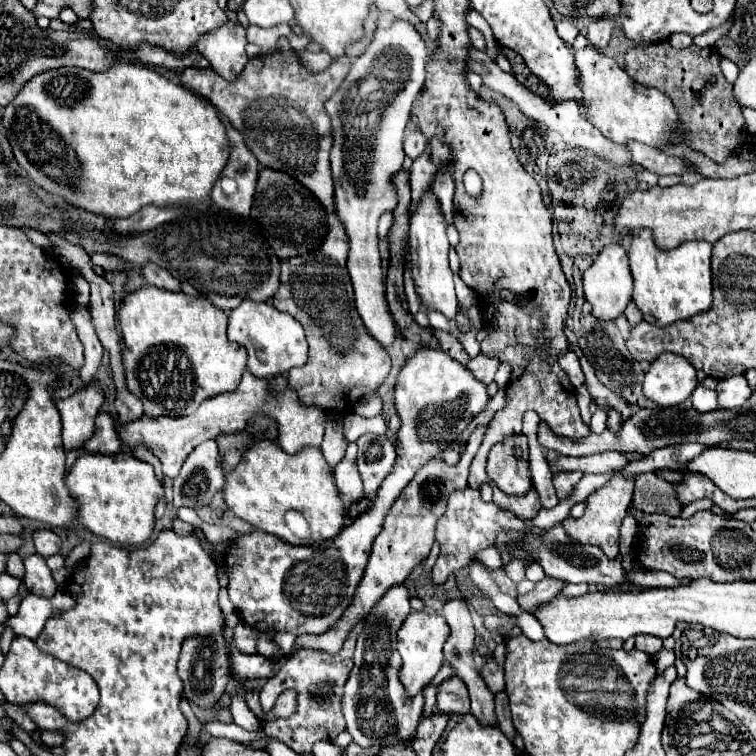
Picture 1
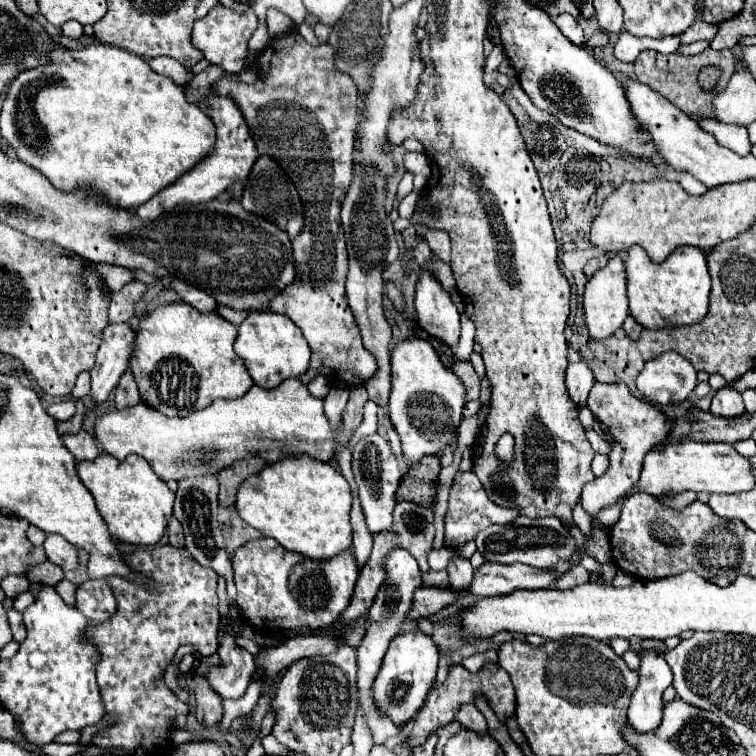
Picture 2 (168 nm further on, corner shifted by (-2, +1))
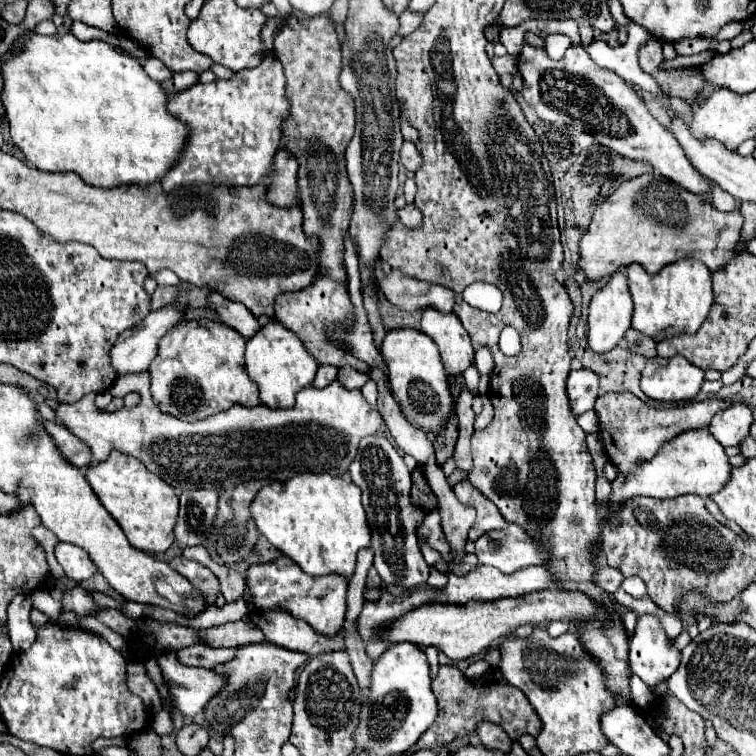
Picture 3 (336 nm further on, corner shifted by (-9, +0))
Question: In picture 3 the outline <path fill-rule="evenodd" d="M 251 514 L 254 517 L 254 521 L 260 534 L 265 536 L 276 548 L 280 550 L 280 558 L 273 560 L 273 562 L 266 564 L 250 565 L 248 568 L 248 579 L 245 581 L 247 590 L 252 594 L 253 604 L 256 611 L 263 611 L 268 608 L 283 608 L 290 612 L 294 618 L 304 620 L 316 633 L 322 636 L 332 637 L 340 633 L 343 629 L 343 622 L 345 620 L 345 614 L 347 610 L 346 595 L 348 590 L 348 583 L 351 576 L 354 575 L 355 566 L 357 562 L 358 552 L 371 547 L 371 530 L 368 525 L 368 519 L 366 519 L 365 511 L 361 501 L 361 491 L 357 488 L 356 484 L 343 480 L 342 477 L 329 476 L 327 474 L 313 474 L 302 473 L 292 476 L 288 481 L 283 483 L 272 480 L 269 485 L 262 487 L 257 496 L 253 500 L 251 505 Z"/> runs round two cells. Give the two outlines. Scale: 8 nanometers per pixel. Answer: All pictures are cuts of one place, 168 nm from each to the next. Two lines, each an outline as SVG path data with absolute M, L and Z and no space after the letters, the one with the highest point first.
M302 473L283 483L272 480L258 491L251 514L260 534L311 577L339 575L349 580L358 552L371 547L361 491L342 477Z
M284 555L270 563L250 565L247 573L248 579L245 583L254 599L253 604L256 611L283 608L294 618L307 622L316 633L322 636L332 637L343 629L349 581L343 579L342 576L311 577Z

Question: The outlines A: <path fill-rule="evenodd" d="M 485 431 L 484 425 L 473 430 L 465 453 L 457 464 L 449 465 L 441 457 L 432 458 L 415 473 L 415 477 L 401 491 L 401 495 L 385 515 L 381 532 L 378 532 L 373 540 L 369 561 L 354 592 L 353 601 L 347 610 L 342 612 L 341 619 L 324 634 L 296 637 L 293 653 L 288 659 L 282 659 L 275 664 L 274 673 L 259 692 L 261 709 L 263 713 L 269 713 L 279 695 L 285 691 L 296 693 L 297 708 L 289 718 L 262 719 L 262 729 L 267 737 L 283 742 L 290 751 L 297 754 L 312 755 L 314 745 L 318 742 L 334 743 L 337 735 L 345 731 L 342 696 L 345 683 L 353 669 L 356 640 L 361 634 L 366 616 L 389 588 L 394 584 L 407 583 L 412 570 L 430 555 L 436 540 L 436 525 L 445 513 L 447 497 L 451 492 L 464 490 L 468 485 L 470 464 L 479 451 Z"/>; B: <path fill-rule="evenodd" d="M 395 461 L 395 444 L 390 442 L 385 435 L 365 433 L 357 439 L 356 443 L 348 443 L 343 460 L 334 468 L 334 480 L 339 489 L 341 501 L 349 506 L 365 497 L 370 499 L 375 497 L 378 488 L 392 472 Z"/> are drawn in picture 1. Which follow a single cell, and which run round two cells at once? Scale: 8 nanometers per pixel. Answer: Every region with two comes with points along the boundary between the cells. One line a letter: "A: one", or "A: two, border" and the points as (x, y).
A: two, border (363, 621), (360, 620), (348, 632), (336, 653), (331, 654), (318, 649), (295, 648)
B: two, border (356, 443), (355, 467), (365, 496)

